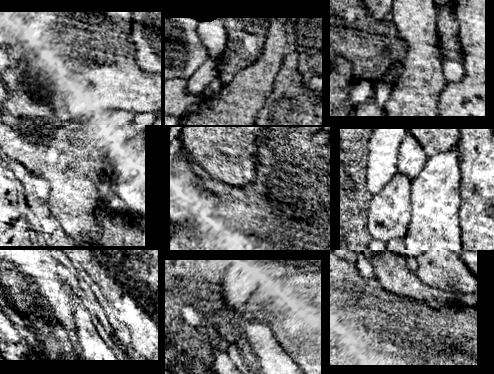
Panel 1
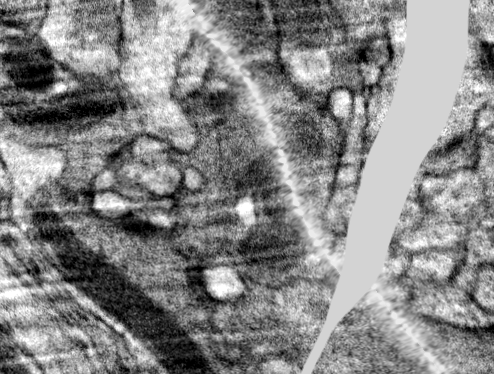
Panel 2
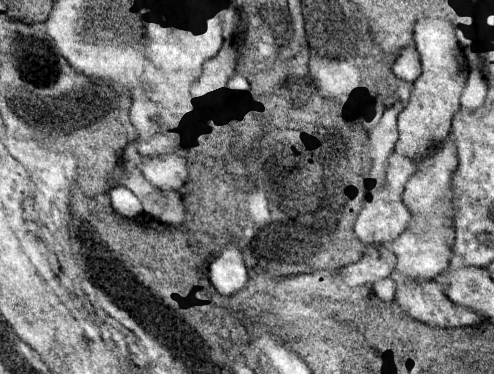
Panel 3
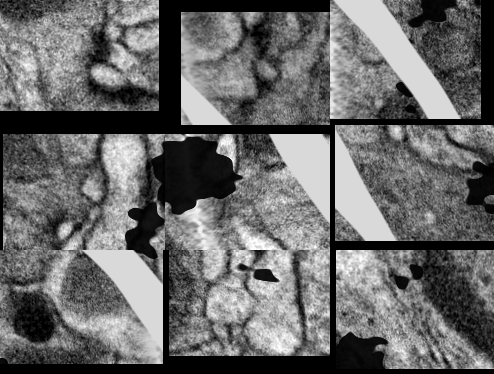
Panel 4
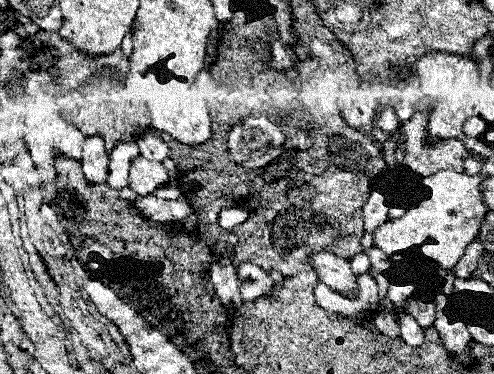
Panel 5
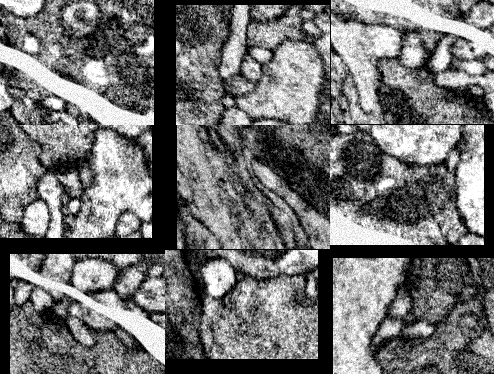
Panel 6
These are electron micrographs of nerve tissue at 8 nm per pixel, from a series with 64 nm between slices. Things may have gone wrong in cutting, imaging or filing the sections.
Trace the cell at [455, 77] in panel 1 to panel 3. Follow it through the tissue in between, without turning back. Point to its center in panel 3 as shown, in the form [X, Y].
[475, 95]

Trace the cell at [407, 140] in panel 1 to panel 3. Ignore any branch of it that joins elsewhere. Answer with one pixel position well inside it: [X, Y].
[399, 170]

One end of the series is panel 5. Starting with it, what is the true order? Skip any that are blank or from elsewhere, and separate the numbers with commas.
5, 6, 2, 3, 4, 1

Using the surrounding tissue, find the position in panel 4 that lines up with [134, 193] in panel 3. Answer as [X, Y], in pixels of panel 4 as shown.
[116, 68]

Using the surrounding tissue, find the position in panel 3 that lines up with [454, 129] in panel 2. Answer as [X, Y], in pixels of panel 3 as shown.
[431, 130]

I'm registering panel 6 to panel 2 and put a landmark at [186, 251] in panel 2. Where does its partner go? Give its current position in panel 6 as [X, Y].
[26, 122]

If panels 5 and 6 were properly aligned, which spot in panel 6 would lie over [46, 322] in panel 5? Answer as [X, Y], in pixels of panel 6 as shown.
[216, 193]

